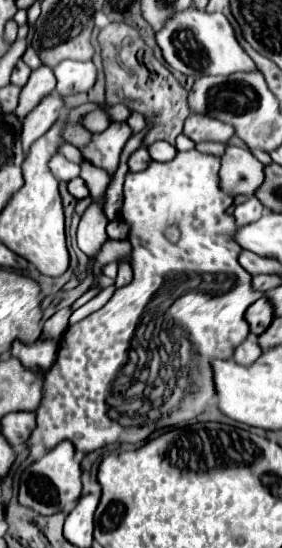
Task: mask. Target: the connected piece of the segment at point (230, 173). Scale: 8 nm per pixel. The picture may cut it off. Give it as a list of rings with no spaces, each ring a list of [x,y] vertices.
[[[227,146],[221,156],[221,186],[231,194],[251,196],[263,182],[263,164],[249,148]]]

